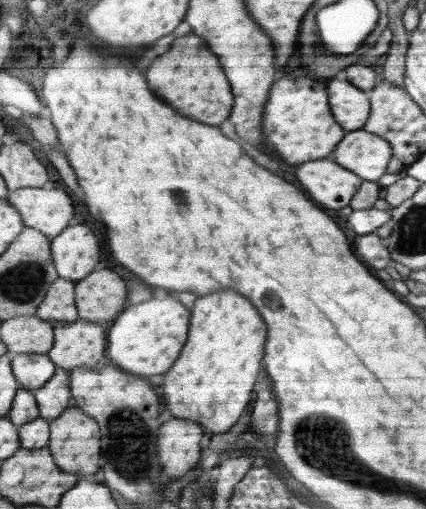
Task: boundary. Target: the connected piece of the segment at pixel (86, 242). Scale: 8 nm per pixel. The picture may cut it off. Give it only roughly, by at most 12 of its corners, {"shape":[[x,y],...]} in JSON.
{"shape":[[76,222],[51,241],[58,276],[77,282],[98,263],[98,237]]}

